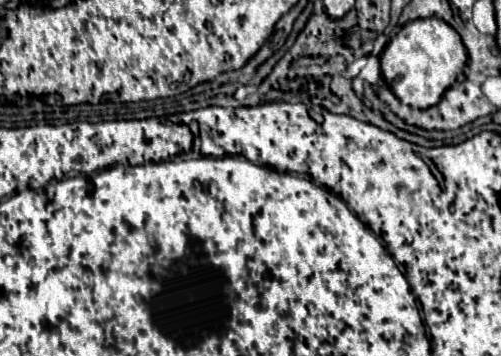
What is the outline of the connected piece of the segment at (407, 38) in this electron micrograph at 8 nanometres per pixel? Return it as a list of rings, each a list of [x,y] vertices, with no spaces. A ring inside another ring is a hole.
[[[415,19],[401,27],[381,53],[381,75],[393,95],[413,107],[429,109],[437,105],[443,93],[457,81],[457,75],[467,63],[465,45],[455,29],[441,19]]]

